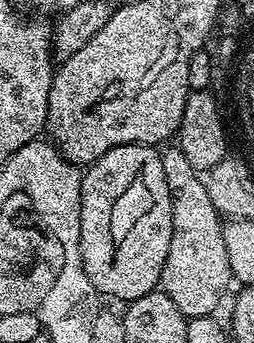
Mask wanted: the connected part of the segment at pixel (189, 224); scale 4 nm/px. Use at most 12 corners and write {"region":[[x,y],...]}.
{"region":[[178,144],[162,151],[173,236],[159,277],[186,318],[232,285],[224,219]]}

